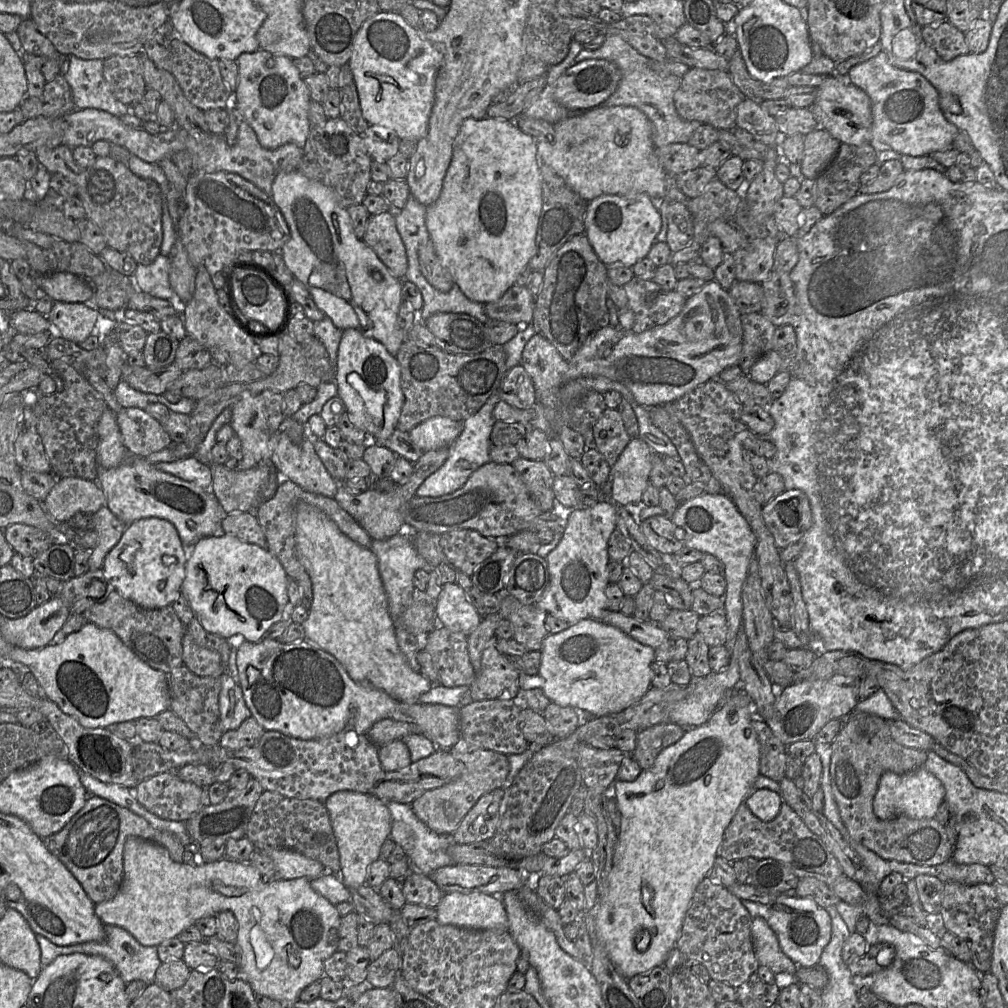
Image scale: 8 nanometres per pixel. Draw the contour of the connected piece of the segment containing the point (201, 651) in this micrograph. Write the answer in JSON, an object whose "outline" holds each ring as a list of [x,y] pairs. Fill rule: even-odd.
{"outline":[[[187,627],[182,640],[182,660],[184,666],[200,677],[220,677],[225,672],[219,653],[214,650],[198,646],[187,632]]]}

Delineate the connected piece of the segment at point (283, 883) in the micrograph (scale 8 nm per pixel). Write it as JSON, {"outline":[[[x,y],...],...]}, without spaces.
{"outline":[[[128,837],[125,841],[123,850],[123,879],[120,889],[117,894],[110,900],[95,904],[94,912],[96,916],[104,925],[115,925],[125,929],[143,946],[158,947],[165,940],[175,938],[187,927],[195,925],[195,922],[200,918],[206,916],[216,917],[217,914],[222,911],[230,911],[233,913],[238,923],[236,944],[240,947],[241,950],[239,976],[249,983],[254,993],[278,1000],[285,1004],[285,1006],[298,1001],[300,993],[304,988],[315,981],[320,981],[324,975],[325,961],[338,950],[341,916],[336,906],[312,889],[310,885],[311,879],[305,877],[294,879],[273,878],[269,881],[265,881],[264,877],[261,875],[258,869],[250,863],[235,862],[228,859],[227,857],[223,857],[213,862],[204,862],[200,858],[200,853],[199,855],[194,854],[194,857],[194,865],[185,864],[183,862],[177,863],[170,858],[168,850],[163,846],[139,837]]]}

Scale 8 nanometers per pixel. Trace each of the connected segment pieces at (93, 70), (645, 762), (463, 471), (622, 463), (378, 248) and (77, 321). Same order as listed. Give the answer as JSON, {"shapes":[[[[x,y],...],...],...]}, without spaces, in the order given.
{"shapes":[[[[74,55],[65,58],[65,67],[61,73],[68,82],[76,109],[96,109],[115,117],[129,113],[130,107],[115,98],[108,82],[103,76],[103,60],[84,60]]],[[[661,723],[637,733],[632,758],[643,770],[650,769],[661,751],[679,741],[686,730],[674,723]]],[[[495,391],[475,414],[462,421],[462,430],[457,439],[449,446],[447,459],[440,468],[420,484],[415,495],[439,497],[450,494],[461,488],[475,470],[491,461],[490,450],[492,443],[490,435],[492,426],[495,423],[493,409],[500,400],[499,392]]],[[[640,438],[630,439],[615,464],[611,467],[611,501],[626,505],[641,500],[649,484],[652,450]]],[[[392,212],[369,215],[362,240],[374,250],[395,278],[404,279],[407,256]]],[[[54,302],[47,317],[59,336],[77,344],[91,335],[97,335],[99,325],[104,324],[105,329],[114,331],[117,323],[104,318],[93,306],[73,302]]]]}

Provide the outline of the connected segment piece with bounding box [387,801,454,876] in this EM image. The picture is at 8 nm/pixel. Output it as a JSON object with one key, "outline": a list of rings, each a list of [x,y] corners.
{"outline":[[[390,801],[387,802],[392,816],[391,838],[404,849],[410,861],[410,870],[418,870],[425,875],[431,875],[440,867],[454,864],[447,853],[453,842],[451,835],[438,834],[431,830],[414,813],[410,804]]]}

